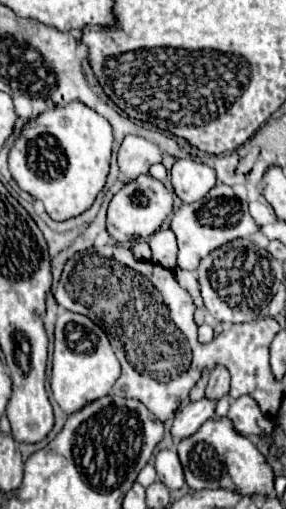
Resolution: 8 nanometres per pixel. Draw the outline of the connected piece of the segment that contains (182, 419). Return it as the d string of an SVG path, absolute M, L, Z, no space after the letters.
M203 396L201 400L189 402L181 410L177 410L173 428L171 428L175 442L179 442L181 438L187 438L189 434L195 434L199 426L215 414L215 406L217 406L217 400Z

